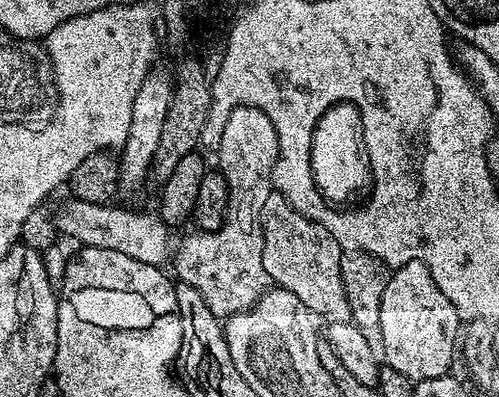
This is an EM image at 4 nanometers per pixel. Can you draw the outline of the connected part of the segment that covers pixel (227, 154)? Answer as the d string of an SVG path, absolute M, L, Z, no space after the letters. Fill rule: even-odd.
M235 108L234 111L227 113L224 116L224 125L220 131L220 142L218 145L220 151L220 164L218 164L219 171L225 174L233 174L236 172L236 180L234 176L234 183L228 190L228 213L224 219L224 225L217 230L217 232L201 232L199 230L193 231L193 236L188 236L184 241L179 241L178 247L174 252L174 264L176 260L176 276L175 279L181 284L189 284L194 286L194 290L198 290L198 294L202 294L202 298L206 298L206 306L210 306L210 310L215 316L227 318L230 316L237 316L240 312L247 312L270 287L270 281L266 274L266 266L262 266L262 206L266 206L266 198L274 191L272 183L272 171L276 165L278 158L278 134L274 134L274 122L270 122L270 118L266 118L266 114L257 108Z

